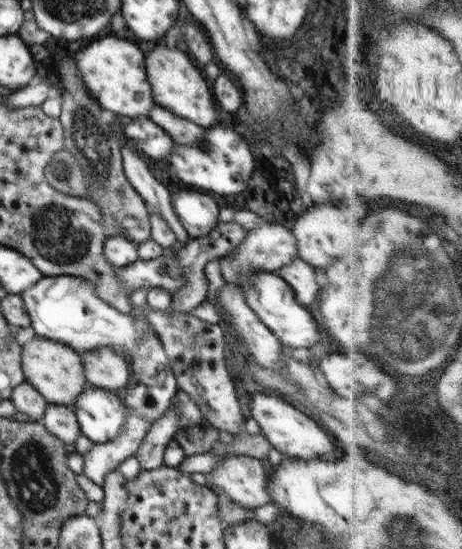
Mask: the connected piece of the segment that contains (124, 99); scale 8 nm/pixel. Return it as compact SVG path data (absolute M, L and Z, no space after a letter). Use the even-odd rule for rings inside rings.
M98 37L79 47L73 58L90 97L103 109L109 109L120 120L148 118L150 109L157 103L146 76L145 51L119 37Z

